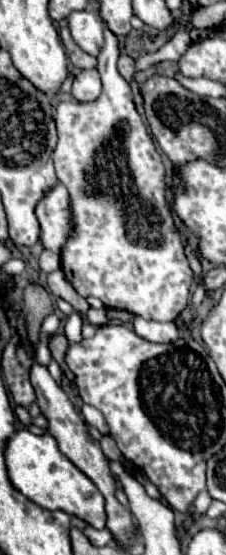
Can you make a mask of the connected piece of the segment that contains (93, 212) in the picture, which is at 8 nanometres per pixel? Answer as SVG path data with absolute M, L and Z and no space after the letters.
M106 28L104 30L104 38L106 38L106 44L98 56L98 72L100 72L100 78L102 78L102 94L96 102L92 104L70 104L70 102L60 102L58 108L56 108L56 130L58 130L58 144L54 148L54 166L56 166L56 176L58 180L68 188L68 194L70 194L70 220L72 220L72 234L68 236L64 248L62 248L62 254L60 254L60 260L62 260L62 272L66 276L66 280L74 286L74 290L82 296L82 298L88 298L88 296L94 296L94 298L100 298L104 302L104 306L108 308L118 308L118 310L128 310L136 316L142 316L146 320L158 320L158 322L170 322L170 320L176 320L176 316L186 308L188 304L188 298L190 298L190 282L192 282L192 268L188 264L188 258L184 254L184 242L182 242L182 236L180 232L176 230L176 224L174 224L174 218L172 218L172 212L166 204L166 182L164 182L164 164L162 164L162 158L154 146L154 140L142 120L142 116L138 114L136 106L134 106L134 100L132 100L132 88L130 84L120 76L118 68L116 68L116 62L118 62L118 38L112 36L112 32Z

